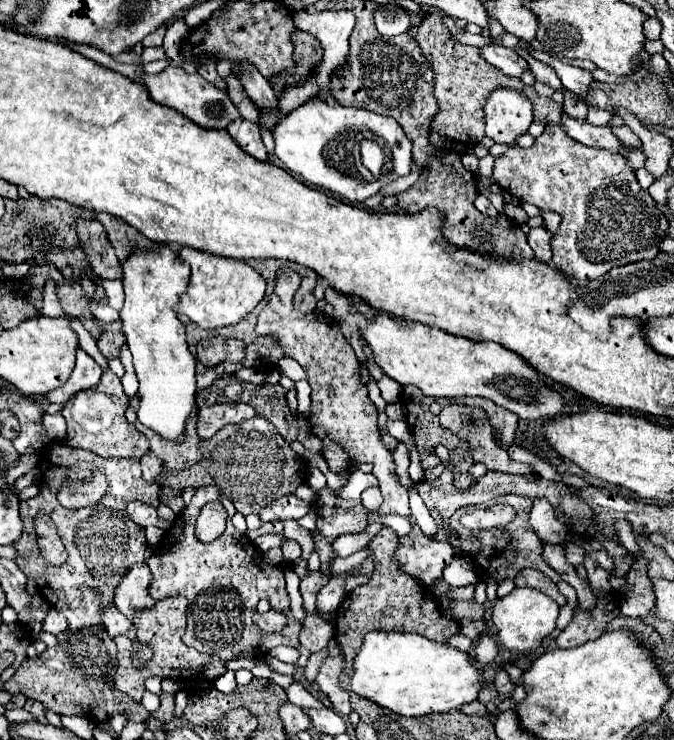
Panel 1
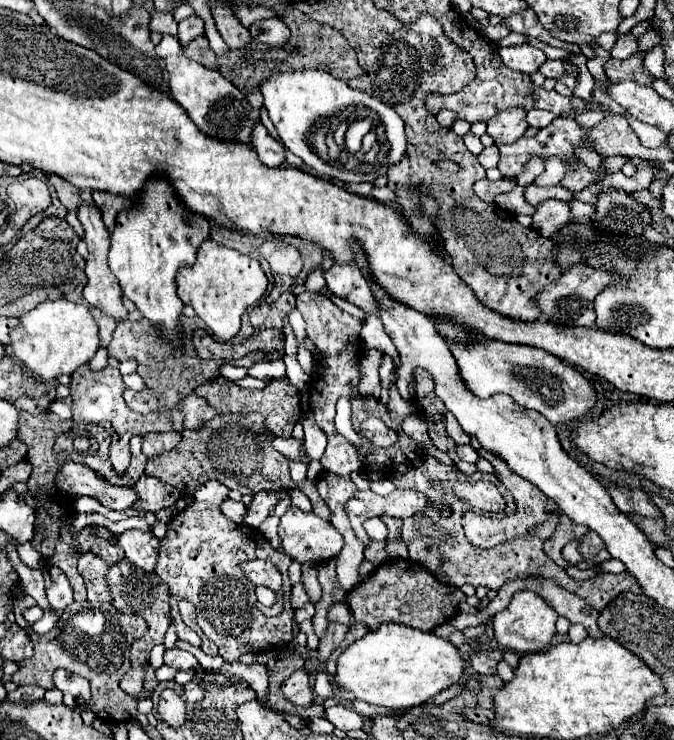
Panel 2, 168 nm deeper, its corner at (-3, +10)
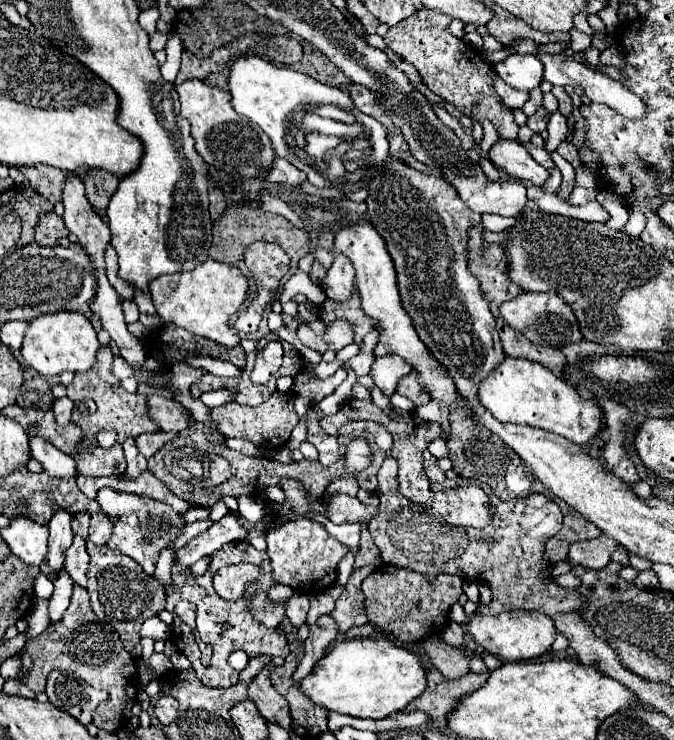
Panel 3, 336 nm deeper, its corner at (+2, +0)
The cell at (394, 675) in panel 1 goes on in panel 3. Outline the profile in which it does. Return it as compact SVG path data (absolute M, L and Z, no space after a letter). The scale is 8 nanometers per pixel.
M383 636L335 644L331 652L319 660L313 674L301 682L301 692L327 710L375 720L405 710L425 688L427 678L421 656Z

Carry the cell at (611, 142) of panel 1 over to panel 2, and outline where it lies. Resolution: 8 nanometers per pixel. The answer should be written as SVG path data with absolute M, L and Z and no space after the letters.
M534 86L532 88L532 98L534 98L534 108L540 108L540 110L550 110L554 114L562 114L562 112L568 112L570 116L576 116L576 110L584 110L584 102L576 96L560 96L556 90L544 90L540 86Z

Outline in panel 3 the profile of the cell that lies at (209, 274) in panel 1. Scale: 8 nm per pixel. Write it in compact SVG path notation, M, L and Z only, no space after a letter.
M207 260L191 272L175 272L159 276L149 286L151 300L157 308L157 314L165 322L173 322L197 336L205 336L223 346L237 346L239 336L229 328L229 316L239 310L249 292L249 280L235 266L227 266L217 260Z

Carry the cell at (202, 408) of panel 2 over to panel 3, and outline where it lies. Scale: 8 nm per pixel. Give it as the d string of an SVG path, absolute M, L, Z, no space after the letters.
M157 394L149 396L149 410L163 432L179 432L191 424L191 412L177 400L167 400Z

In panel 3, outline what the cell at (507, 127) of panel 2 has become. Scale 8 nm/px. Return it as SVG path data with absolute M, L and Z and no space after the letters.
M499 138L489 150L489 158L497 166L505 168L507 174L521 180L531 180L537 186L541 186L549 176L549 172L543 166L539 166L525 150L525 146L519 144L517 140Z

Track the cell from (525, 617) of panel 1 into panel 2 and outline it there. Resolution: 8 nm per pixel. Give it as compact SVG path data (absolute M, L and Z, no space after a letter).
M522 590L512 596L510 606L504 612L498 612L492 618L492 628L500 646L516 650L518 654L528 654L528 652L540 652L548 648L552 636L556 634L556 620L558 620L558 614L554 612L552 606L540 600L538 594L530 590Z

